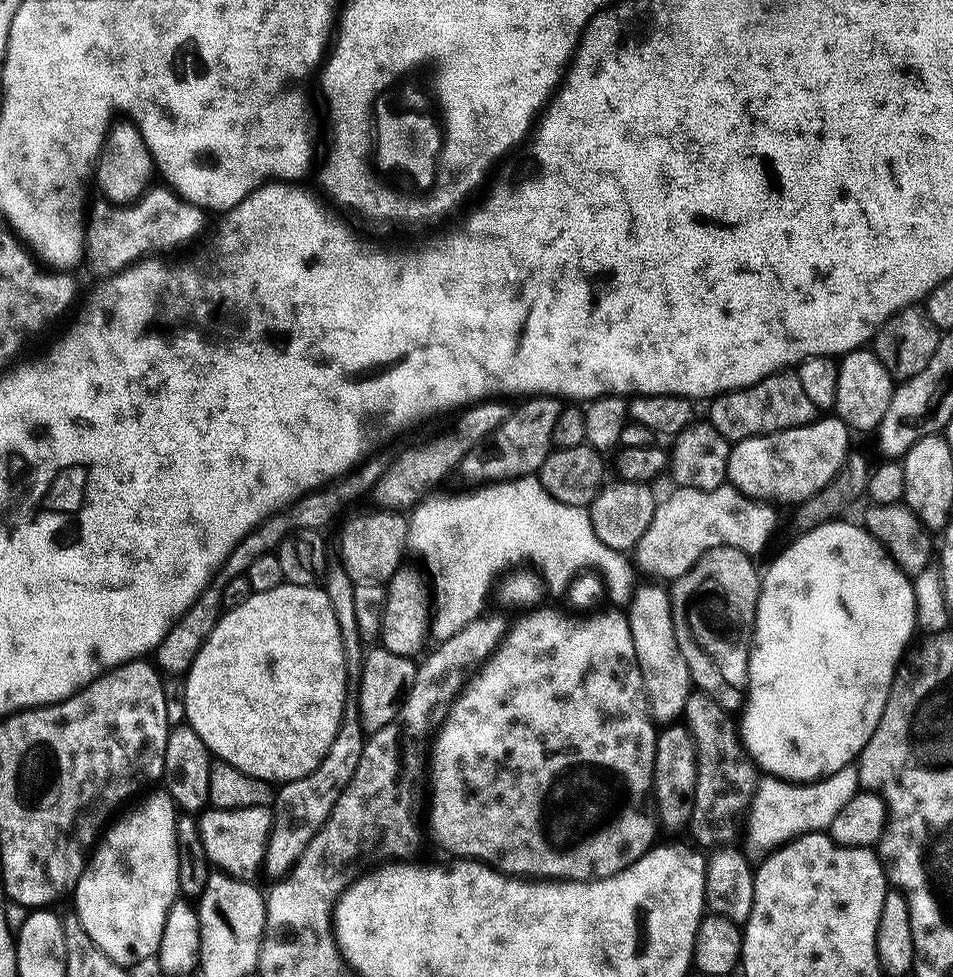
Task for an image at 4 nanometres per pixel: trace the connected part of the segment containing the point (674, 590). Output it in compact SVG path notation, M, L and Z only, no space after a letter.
M715 548L710 550L705 556L701 556L699 560L691 565L692 568L685 576L680 576L676 580L676 585L671 585L670 595L672 598L672 621L674 622L674 638L678 642L678 650L682 654L682 658L686 662L686 666L690 670L690 678L693 685L699 691L709 694L720 694L724 688L724 683L728 680L728 659L736 652L736 647L740 643L751 641L753 631L756 627L756 607L758 606L758 598L760 597L760 581L762 579L761 573L756 572L753 557L745 552L739 552L737 548Z

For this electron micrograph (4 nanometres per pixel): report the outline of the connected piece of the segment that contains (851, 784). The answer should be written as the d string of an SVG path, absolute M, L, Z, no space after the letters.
M849 766L834 774L811 782L789 782L779 778L764 778L756 785L756 793L746 813L748 840L756 848L775 850L781 844L804 836L807 832L827 829L834 814L850 802L860 788L859 767Z

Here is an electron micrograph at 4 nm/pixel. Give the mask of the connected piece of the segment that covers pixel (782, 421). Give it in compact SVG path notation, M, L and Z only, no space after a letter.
M792 370L778 371L748 388L721 392L709 404L712 405L708 408L707 423L712 424L714 430L729 442L811 424L818 416L818 409L814 406L814 402L810 402L809 396L803 393L802 382L798 382L796 373Z

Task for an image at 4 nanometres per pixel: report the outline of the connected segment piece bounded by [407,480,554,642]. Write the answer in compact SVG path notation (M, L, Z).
M502 480L483 485L488 496L480 496L480 520L476 520L476 495L478 486L465 492L456 492L453 496L432 496L421 499L411 509L408 521L407 547L412 548L424 559L428 567L427 579L430 581L430 592L434 597L434 611L430 616L430 632L436 635L437 641L446 641L465 630L472 621L482 616L484 604L490 597L484 592L491 579L492 572L508 557L522 552L526 557L536 560L536 520L538 516L554 502L544 504L544 496L536 496L536 482L511 482Z

